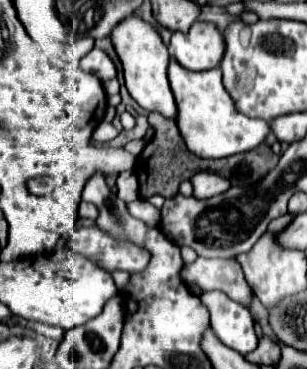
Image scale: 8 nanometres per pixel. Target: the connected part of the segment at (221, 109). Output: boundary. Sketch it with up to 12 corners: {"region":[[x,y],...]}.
{"region":[[218,67],[168,79],[194,155],[222,159],[266,143],[270,123],[234,107]]}

